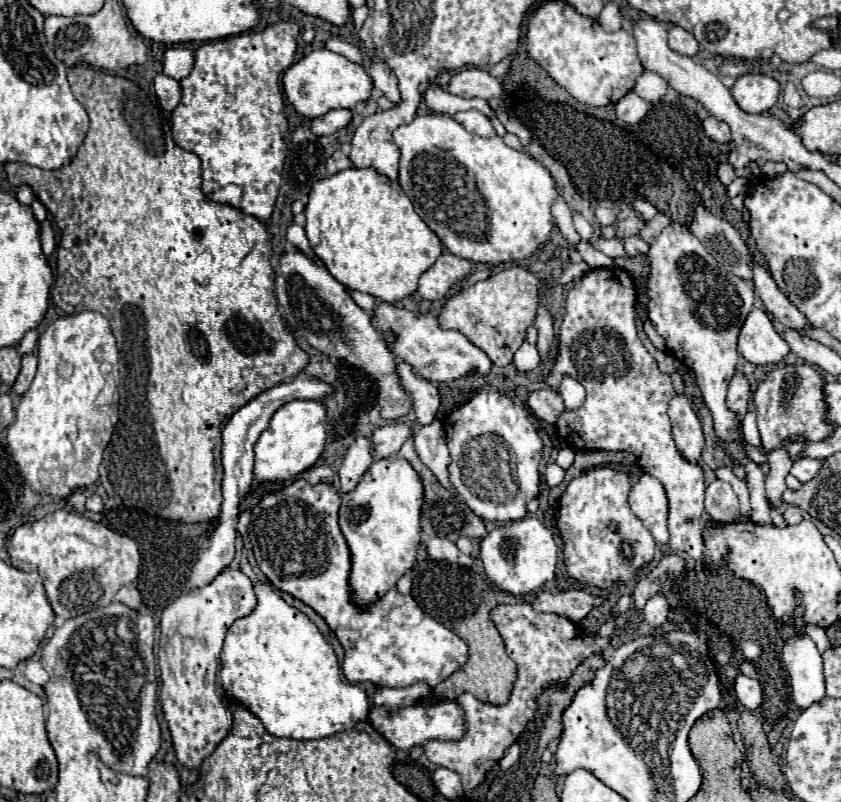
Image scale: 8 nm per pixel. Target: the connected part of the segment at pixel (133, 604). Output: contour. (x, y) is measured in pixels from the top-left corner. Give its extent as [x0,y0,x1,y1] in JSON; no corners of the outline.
[114,584,142,610]

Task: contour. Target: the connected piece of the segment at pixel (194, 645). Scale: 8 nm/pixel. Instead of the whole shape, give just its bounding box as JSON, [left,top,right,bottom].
[160,568,256,770]

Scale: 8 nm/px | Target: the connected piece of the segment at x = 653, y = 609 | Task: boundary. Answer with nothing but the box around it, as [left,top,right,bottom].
[644,592,668,628]

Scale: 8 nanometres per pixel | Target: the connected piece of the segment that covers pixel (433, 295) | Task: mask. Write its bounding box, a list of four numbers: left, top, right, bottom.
[418,252,472,300]

